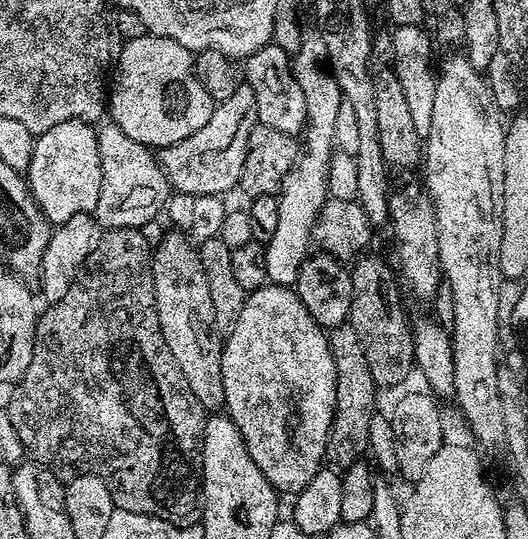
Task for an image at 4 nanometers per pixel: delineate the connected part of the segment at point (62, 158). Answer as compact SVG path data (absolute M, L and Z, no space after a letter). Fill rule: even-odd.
M75 118L66 120L66 124L57 124L36 138L26 181L38 208L42 208L53 224L95 211L98 192L102 192L102 156L98 152L96 132L93 123Z

